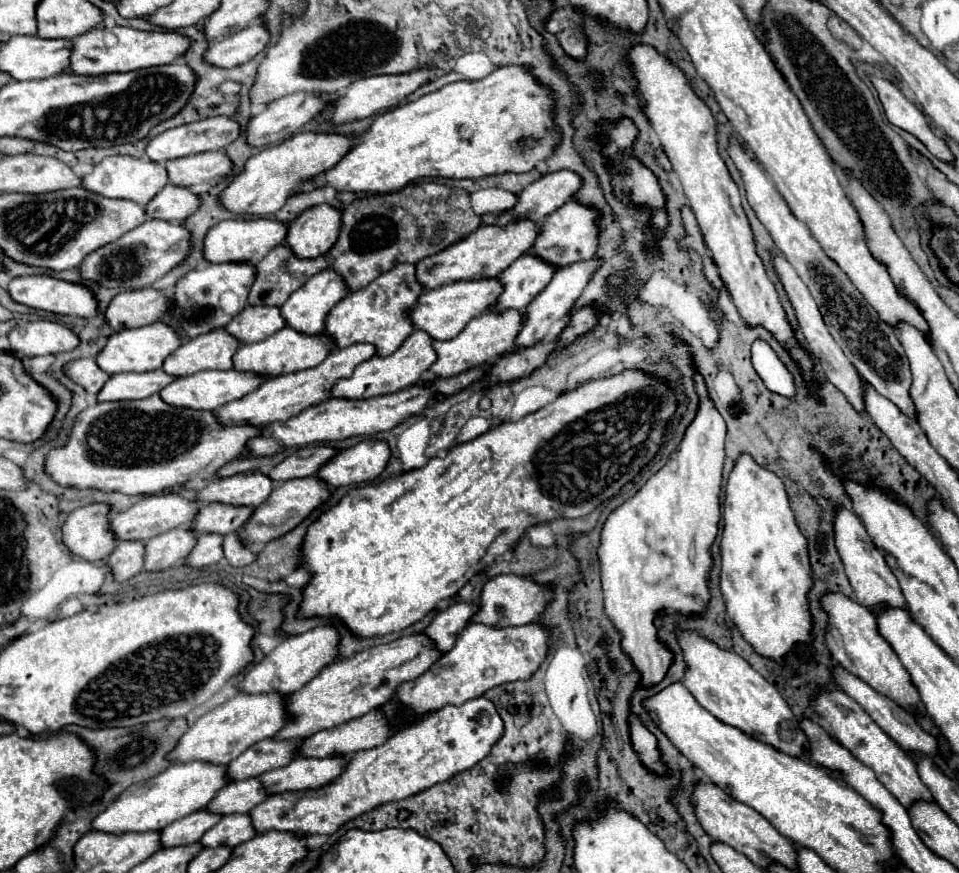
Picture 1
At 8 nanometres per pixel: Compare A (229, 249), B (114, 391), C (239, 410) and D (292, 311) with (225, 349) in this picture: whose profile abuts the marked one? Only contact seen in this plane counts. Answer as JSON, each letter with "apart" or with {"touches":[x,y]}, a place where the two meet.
{"A":"apart","B":{"touches":[169,373]},"C":"apart","D":"apart"}

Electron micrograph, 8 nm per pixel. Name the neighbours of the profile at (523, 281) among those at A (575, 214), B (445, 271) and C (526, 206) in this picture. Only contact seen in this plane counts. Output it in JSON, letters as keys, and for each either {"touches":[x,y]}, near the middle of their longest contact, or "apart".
{"A":{"touches":[543,259]},"B":{"touches":[512,263]},"C":"apart"}

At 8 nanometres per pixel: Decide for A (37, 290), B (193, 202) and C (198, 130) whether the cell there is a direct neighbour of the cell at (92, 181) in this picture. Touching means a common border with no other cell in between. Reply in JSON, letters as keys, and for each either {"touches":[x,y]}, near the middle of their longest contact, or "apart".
{"A":"apart","B":{"touches":[155,194]},"C":{"touches":[153,160]}}

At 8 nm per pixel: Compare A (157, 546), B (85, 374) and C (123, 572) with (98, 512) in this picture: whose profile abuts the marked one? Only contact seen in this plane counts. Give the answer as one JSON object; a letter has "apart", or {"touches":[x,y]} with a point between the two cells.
{"A":"apart","B":"apart","C":{"touches":[112,551]}}

